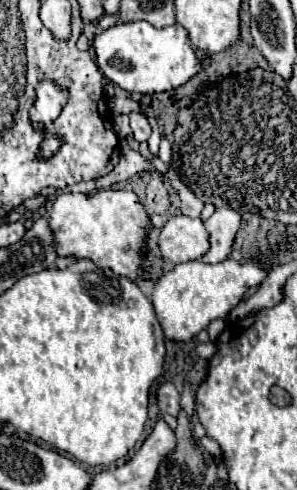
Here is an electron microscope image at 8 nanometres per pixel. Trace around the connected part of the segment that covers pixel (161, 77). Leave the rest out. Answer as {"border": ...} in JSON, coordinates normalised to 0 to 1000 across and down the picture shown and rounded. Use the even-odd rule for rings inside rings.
{"border":[[[492,43],[391,47],[370,59],[323,67],[316,108],[323,133],[350,157],[438,190],[458,186],[478,194],[512,194],[572,186],[673,145],[673,129],[633,84],[633,67],[620,67],[620,55],[599,47],[552,59],[525,59]]]}

